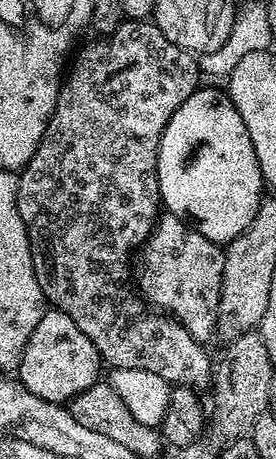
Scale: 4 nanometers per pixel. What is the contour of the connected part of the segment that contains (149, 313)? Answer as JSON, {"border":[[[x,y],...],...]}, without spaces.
{"border":[[[127,19],[122,22],[120,27],[116,27],[116,31],[107,33],[105,35],[99,36],[98,41],[94,41],[91,45],[86,45],[82,50],[79,48],[77,50],[78,58],[73,61],[69,66],[68,72],[65,74],[62,87],[58,90],[58,98],[56,99],[56,107],[52,111],[50,116],[50,122],[48,127],[44,131],[44,135],[40,139],[40,143],[36,147],[36,151],[32,155],[30,162],[26,164],[25,169],[21,170],[18,179],[18,210],[20,211],[20,219],[24,219],[24,227],[28,231],[28,239],[30,240],[30,250],[32,251],[32,263],[34,264],[34,270],[36,271],[36,279],[40,283],[40,291],[44,296],[46,296],[47,302],[53,308],[59,309],[64,315],[68,315],[68,319],[72,319],[72,323],[76,323],[76,327],[80,327],[80,331],[84,331],[84,335],[88,335],[88,339],[92,339],[92,343],[98,348],[98,356],[102,358],[103,362],[107,366],[113,367],[115,369],[139,369],[140,371],[152,371],[152,375],[160,375],[160,379],[169,381],[171,386],[176,385],[187,385],[190,389],[196,389],[199,391],[205,390],[204,387],[207,384],[209,386],[212,381],[212,357],[206,354],[207,346],[201,341],[192,339],[192,335],[188,335],[188,331],[183,327],[179,321],[175,321],[173,317],[161,312],[152,311],[151,306],[147,305],[145,301],[142,300],[141,296],[132,288],[126,280],[131,280],[132,277],[132,265],[130,269],[130,252],[137,250],[146,241],[146,237],[153,231],[154,222],[158,220],[160,216],[160,206],[162,205],[162,196],[160,195],[160,187],[158,186],[158,148],[160,147],[160,139],[164,135],[164,127],[168,127],[168,119],[172,119],[172,115],[176,111],[176,107],[180,107],[180,103],[184,103],[184,99],[188,99],[188,95],[192,95],[194,90],[199,88],[199,76],[200,68],[196,62],[195,54],[189,53],[187,49],[181,49],[176,47],[176,43],[172,43],[172,39],[164,39],[164,35],[158,29],[157,25],[154,24],[153,20],[150,19]]]}

